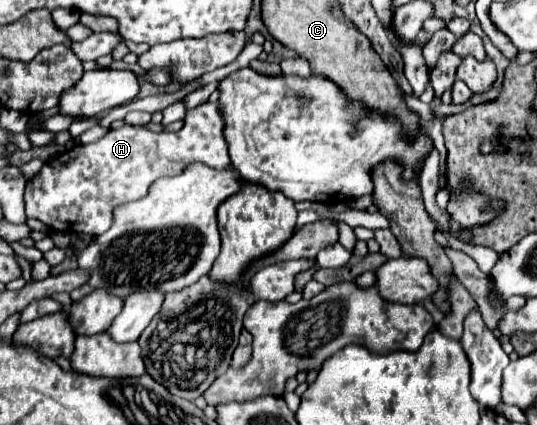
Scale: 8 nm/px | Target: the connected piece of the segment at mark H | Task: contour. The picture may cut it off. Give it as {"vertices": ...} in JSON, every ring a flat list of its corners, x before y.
{"vertices":[[218,101,188,109,184,121,186,121,184,127,176,133,166,133,166,131,154,133,144,125,124,125,120,129,110,129,96,143,76,145,74,149,60,153,52,161,44,163,44,167,32,179,28,179,26,193,24,193,26,217,40,219,54,231,74,231,74,233,86,233,96,237,110,229,114,221,112,213,118,205,142,199,158,177,174,177,194,161,200,161,200,163,206,163,208,167,218,167,218,169,224,169,226,165,230,165,228,143,222,135,224,119,222,119]]}

